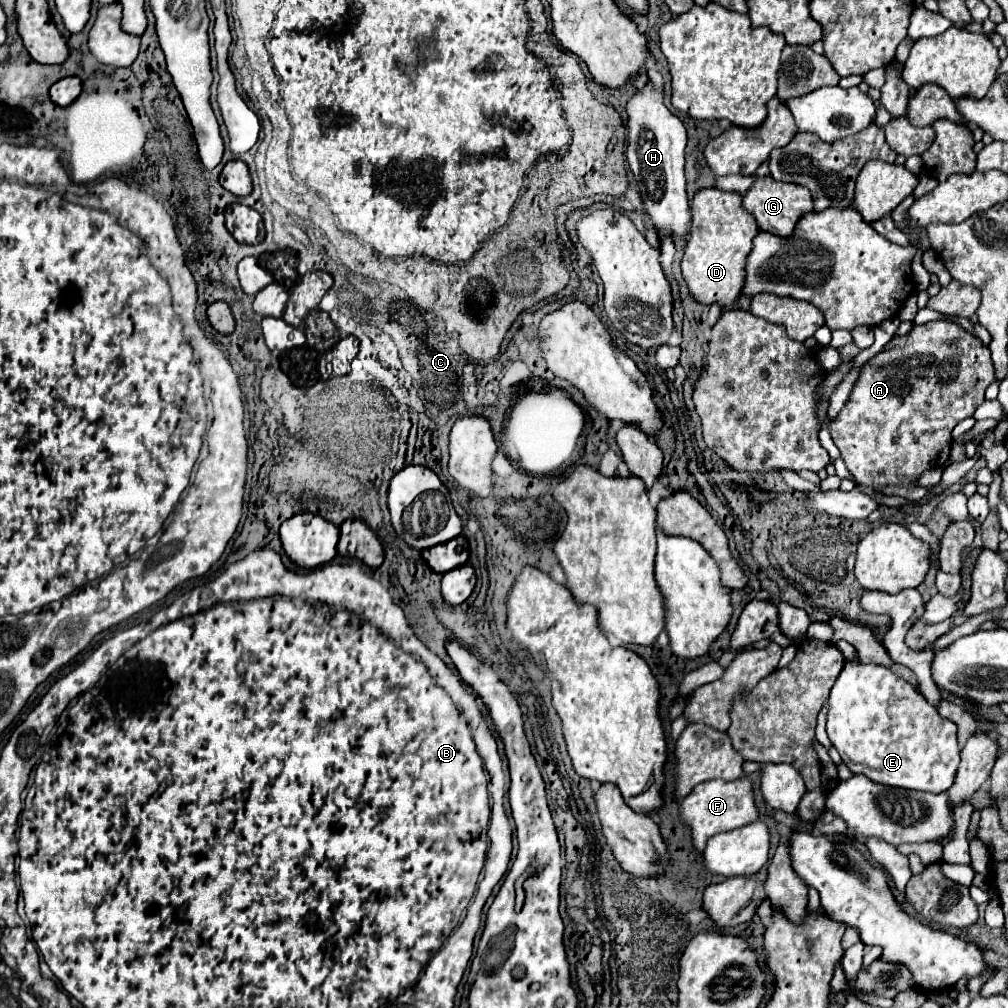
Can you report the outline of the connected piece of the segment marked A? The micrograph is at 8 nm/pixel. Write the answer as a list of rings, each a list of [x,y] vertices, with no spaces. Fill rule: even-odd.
[[[930,321],[924,325],[916,325],[908,335],[892,337],[878,355],[866,361],[858,371],[858,379],[848,395],[846,405],[834,419],[828,419],[830,395],[852,371],[852,365],[854,361],[842,361],[840,367],[824,375],[820,387],[816,389],[816,397],[820,399],[816,403],[816,417],[824,427],[828,427],[856,483],[868,485],[872,489],[892,485],[912,491],[918,487],[918,479],[924,471],[944,467],[950,457],[952,429],[962,419],[974,415],[974,411],[984,403],[986,387],[996,379],[988,347],[982,345],[978,337],[962,329],[958,323]]]

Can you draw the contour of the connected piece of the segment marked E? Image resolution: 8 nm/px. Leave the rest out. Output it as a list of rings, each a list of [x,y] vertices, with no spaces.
[[[844,665],[838,681],[830,691],[826,731],[848,769],[852,773],[864,773],[876,783],[930,793],[944,793],[954,783],[960,755],[960,747],[956,743],[956,723],[940,717],[922,693],[918,693],[908,681],[896,677],[882,665]]]

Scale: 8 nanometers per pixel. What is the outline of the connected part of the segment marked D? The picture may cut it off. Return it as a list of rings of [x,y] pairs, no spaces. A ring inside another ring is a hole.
[[[716,187],[700,189],[692,199],[692,225],[686,253],[682,259],[682,275],[692,297],[700,303],[720,303],[730,307],[742,289],[744,259],[750,253],[752,237],[758,225],[752,215],[742,209],[742,195],[736,191],[722,191]]]

